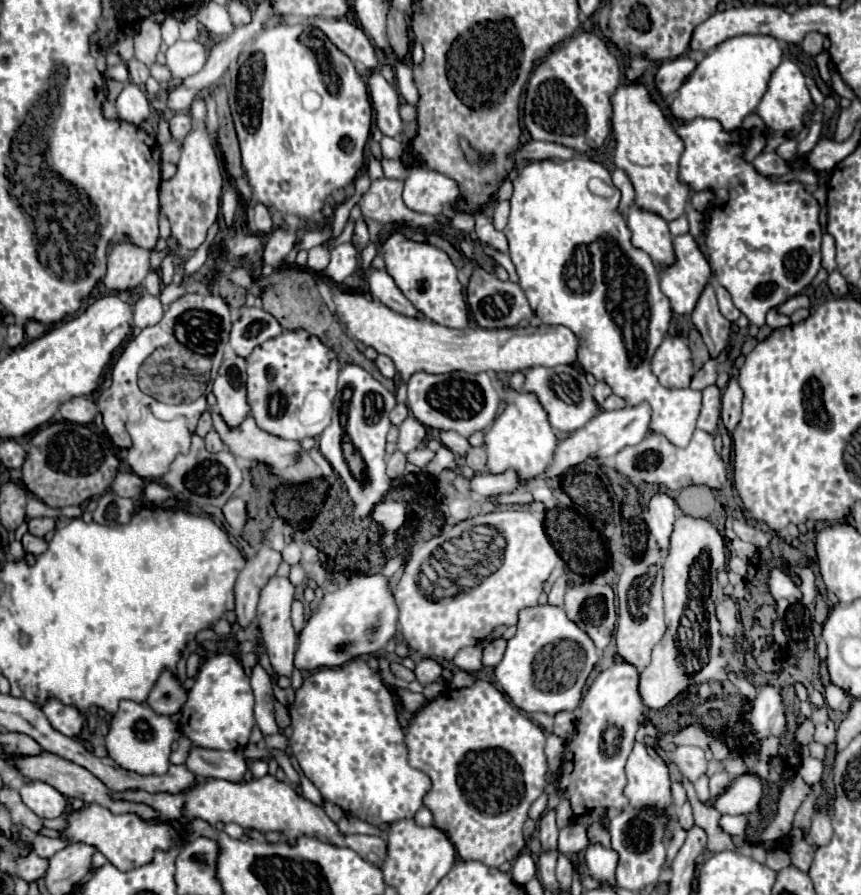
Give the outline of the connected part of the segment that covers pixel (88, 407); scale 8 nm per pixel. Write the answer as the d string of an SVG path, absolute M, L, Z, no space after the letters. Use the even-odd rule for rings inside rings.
M74 397L60 407L60 413L66 421L90 423L98 415L98 405L90 397Z

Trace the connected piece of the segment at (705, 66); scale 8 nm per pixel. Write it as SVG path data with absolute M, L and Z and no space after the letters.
M740 35L726 39L706 53L696 69L684 79L678 95L668 105L672 119L692 121L696 117L714 117L724 131L742 131L746 115L754 113L762 95L766 93L772 71L782 59L778 41L770 35Z

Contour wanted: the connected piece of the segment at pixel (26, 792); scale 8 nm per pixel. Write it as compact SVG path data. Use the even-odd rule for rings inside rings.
M32 781L28 785L22 785L20 797L30 811L34 811L38 817L44 819L54 819L64 815L68 805L66 797L60 791L56 791L52 785L42 781Z

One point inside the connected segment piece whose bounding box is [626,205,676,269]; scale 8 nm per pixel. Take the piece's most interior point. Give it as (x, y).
(650, 233)

